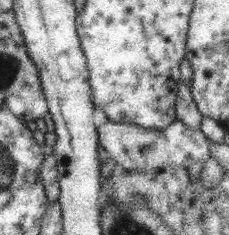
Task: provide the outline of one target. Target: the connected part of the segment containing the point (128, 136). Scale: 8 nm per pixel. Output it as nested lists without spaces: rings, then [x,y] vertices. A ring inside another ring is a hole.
[[[106,121],[98,125],[99,145],[122,170],[163,170],[165,167],[188,168],[193,163],[204,163],[211,157],[209,141],[200,129],[192,129],[181,121],[173,121],[163,130],[144,128],[134,124]]]

